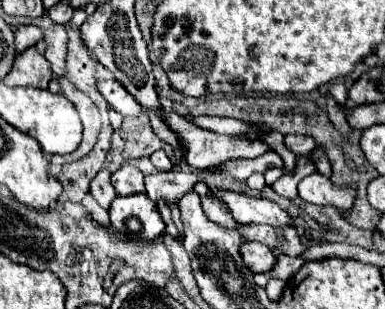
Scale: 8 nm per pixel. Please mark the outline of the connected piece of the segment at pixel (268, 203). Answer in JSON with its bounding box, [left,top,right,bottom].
[209,189,291,229]

